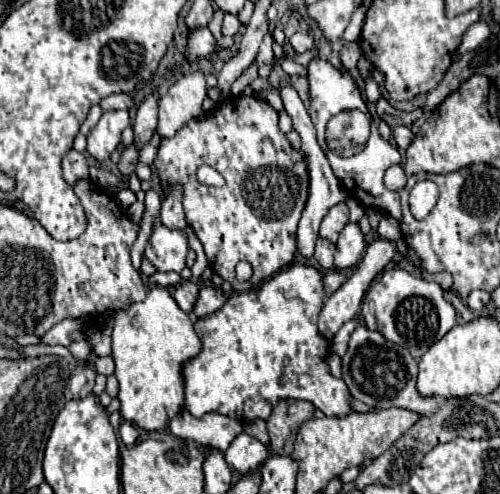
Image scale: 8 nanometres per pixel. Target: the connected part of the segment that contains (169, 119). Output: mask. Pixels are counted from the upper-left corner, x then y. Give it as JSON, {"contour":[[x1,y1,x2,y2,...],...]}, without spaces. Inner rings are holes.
{"contour":[[202,72,184,74,180,80,176,80,158,102,158,136,172,138,182,126,186,126,186,122,200,116,206,90,208,86]]}

